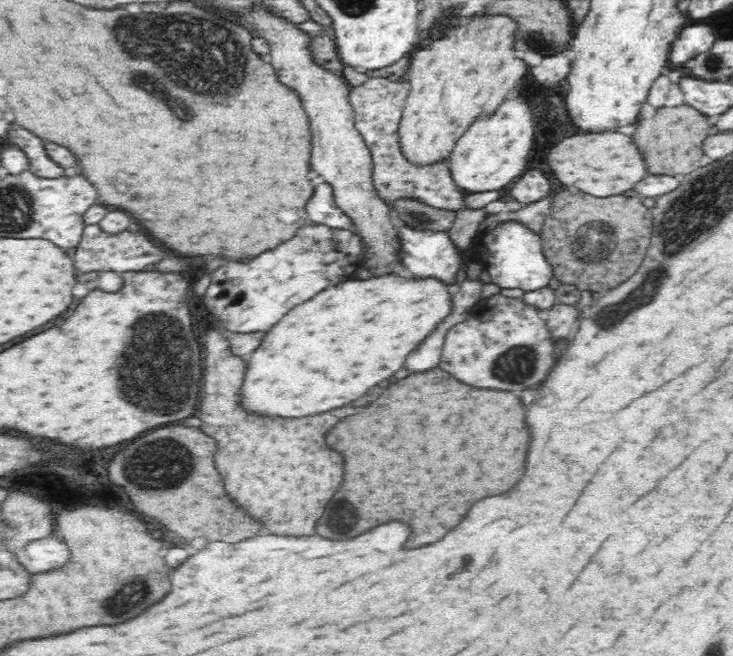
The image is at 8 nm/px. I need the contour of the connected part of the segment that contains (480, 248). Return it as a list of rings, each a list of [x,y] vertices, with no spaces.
[[[502,222],[492,232],[478,235],[472,240],[472,254],[484,265],[492,283],[501,288],[522,288],[524,292],[548,285],[554,277],[552,265],[545,257],[541,237],[518,222]]]

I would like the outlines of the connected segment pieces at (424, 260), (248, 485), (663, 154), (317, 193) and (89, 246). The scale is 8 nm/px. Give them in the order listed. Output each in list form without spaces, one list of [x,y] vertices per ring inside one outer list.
[[[408,224],[396,227],[396,229],[395,238],[397,238],[397,245],[399,246],[397,260],[401,265],[408,268],[410,274],[414,274],[416,277],[438,277],[446,284],[454,285],[459,264],[465,261],[468,256],[457,252],[446,231],[432,227],[429,227],[428,230],[420,230],[420,228],[414,228],[414,226],[408,226]]]
[[[208,326],[202,334],[202,344],[206,350],[202,360],[204,384],[196,414],[202,418],[200,429],[218,440],[216,464],[224,478],[226,492],[248,512],[262,516],[270,532],[294,532],[294,536],[312,534],[314,528],[310,530],[310,524],[314,524],[326,500],[330,500],[342,482],[342,454],[326,446],[324,434],[338,418],[344,418],[346,412],[354,414],[356,408],[342,406],[332,412],[296,418],[250,412],[242,403],[245,358],[232,350],[228,332],[218,326]]]
[[[684,103],[677,108],[658,108],[650,118],[638,118],[634,140],[642,151],[650,176],[683,176],[700,168],[707,160],[703,151],[703,140],[715,129],[713,118]]]
[[[320,182],[315,187],[312,198],[306,204],[307,221],[314,224],[325,224],[330,228],[351,230],[357,234],[352,218],[340,208],[333,197],[333,188],[327,182]]]
[[[99,223],[87,224],[84,227],[80,244],[74,252],[74,264],[78,274],[88,274],[88,272],[117,271],[140,272],[148,264],[160,262],[162,258],[168,256],[168,250],[160,246],[154,238],[150,238],[144,230],[124,230],[110,233],[104,231]]]

